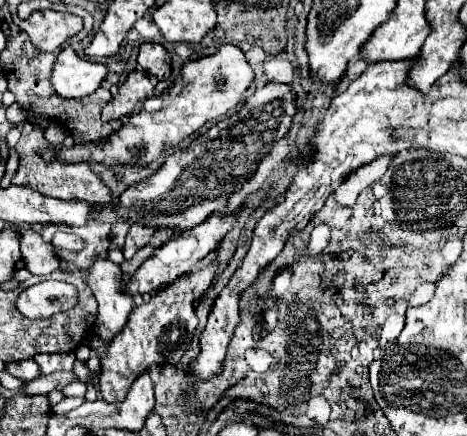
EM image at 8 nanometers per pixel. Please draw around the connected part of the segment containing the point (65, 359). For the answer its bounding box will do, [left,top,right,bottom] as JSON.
[34,353,76,375]

